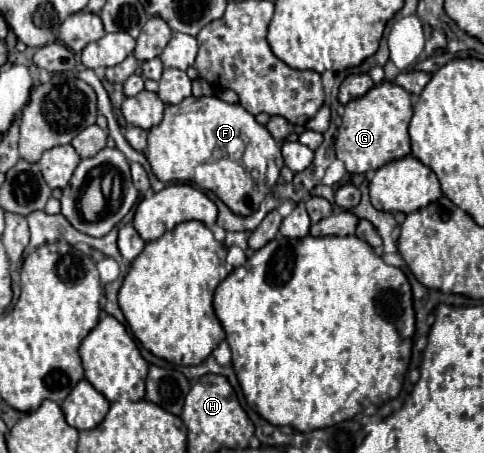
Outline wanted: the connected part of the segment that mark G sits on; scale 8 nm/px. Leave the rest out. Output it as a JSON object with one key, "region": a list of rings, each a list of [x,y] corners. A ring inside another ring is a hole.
{"region":[[[389,81],[375,85],[373,91],[367,91],[361,99],[351,99],[345,105],[343,123],[335,139],[337,159],[345,163],[345,169],[349,173],[367,173],[377,171],[379,167],[383,167],[393,159],[407,157],[411,153],[407,133],[411,115],[413,115],[411,95],[403,87]]]}

